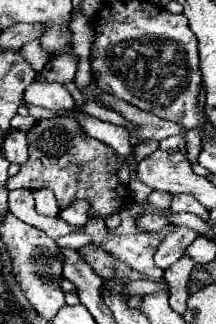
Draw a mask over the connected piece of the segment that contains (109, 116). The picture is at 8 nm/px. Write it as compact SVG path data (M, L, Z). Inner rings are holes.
M86 98L86 102L80 106L76 106L76 110L86 112L93 117L96 117L102 121L107 121L109 123L124 126L128 129L129 133L132 134L135 132L135 128L132 124L126 120L122 115L112 110L101 107L100 104L96 103L92 99Z

